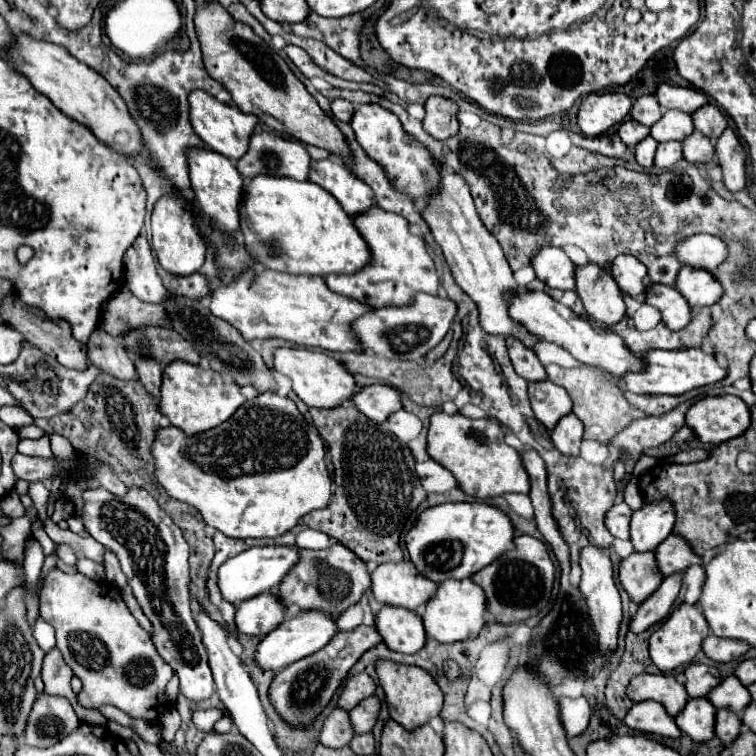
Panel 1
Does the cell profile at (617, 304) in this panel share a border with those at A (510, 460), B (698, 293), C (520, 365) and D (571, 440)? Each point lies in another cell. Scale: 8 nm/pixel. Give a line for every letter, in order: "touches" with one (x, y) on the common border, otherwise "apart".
A: apart
B: apart
C: apart
D: apart

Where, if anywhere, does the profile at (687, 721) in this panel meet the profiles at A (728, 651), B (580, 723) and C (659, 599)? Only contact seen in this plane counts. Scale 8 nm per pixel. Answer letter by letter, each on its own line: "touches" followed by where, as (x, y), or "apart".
A: apart
B: apart
C: apart

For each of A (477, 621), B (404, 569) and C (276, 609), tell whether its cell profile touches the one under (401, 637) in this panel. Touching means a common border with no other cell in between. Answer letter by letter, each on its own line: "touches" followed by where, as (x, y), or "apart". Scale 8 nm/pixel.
A: touches (423, 625)
B: touches (401, 606)
C: apart

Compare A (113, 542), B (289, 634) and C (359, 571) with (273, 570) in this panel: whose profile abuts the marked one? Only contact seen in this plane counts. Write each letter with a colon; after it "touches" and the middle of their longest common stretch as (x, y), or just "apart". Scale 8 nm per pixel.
A: apart
B: apart
C: touches (289, 570)

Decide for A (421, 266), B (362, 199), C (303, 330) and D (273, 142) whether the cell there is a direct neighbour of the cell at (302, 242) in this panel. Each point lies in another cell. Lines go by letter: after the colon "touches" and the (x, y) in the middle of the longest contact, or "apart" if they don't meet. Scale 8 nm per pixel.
A: touches (368, 248)
B: touches (332, 196)
C: touches (291, 274)
D: touches (278, 176)

